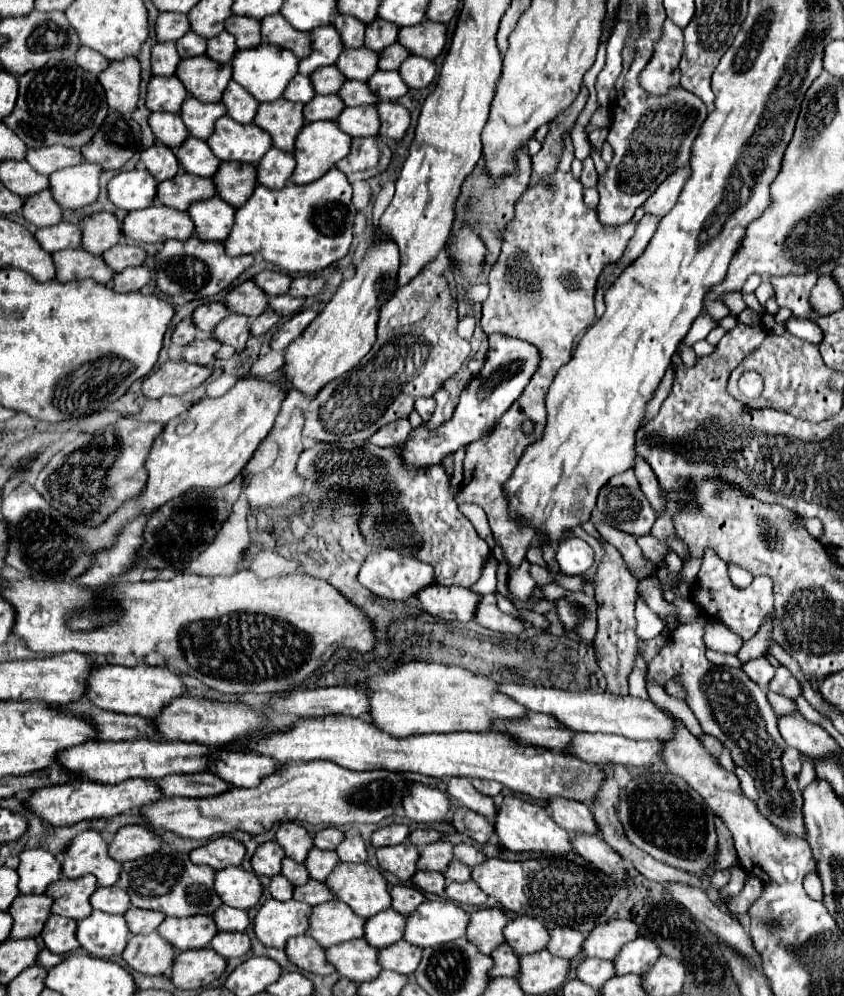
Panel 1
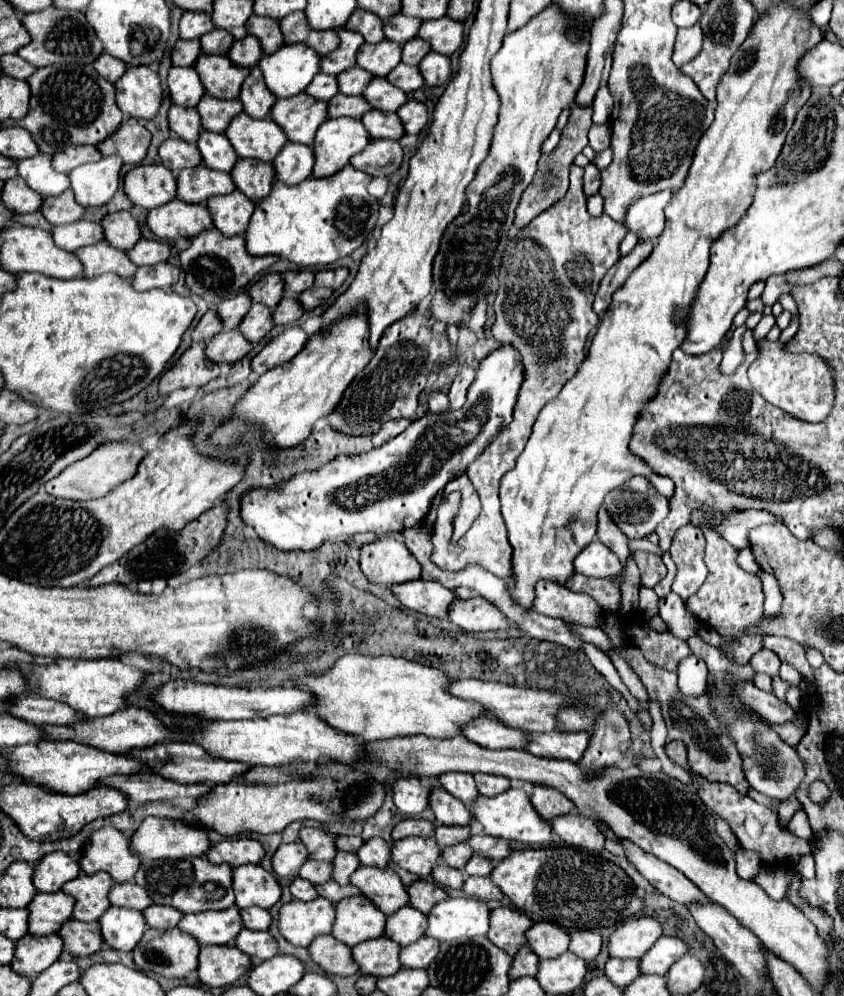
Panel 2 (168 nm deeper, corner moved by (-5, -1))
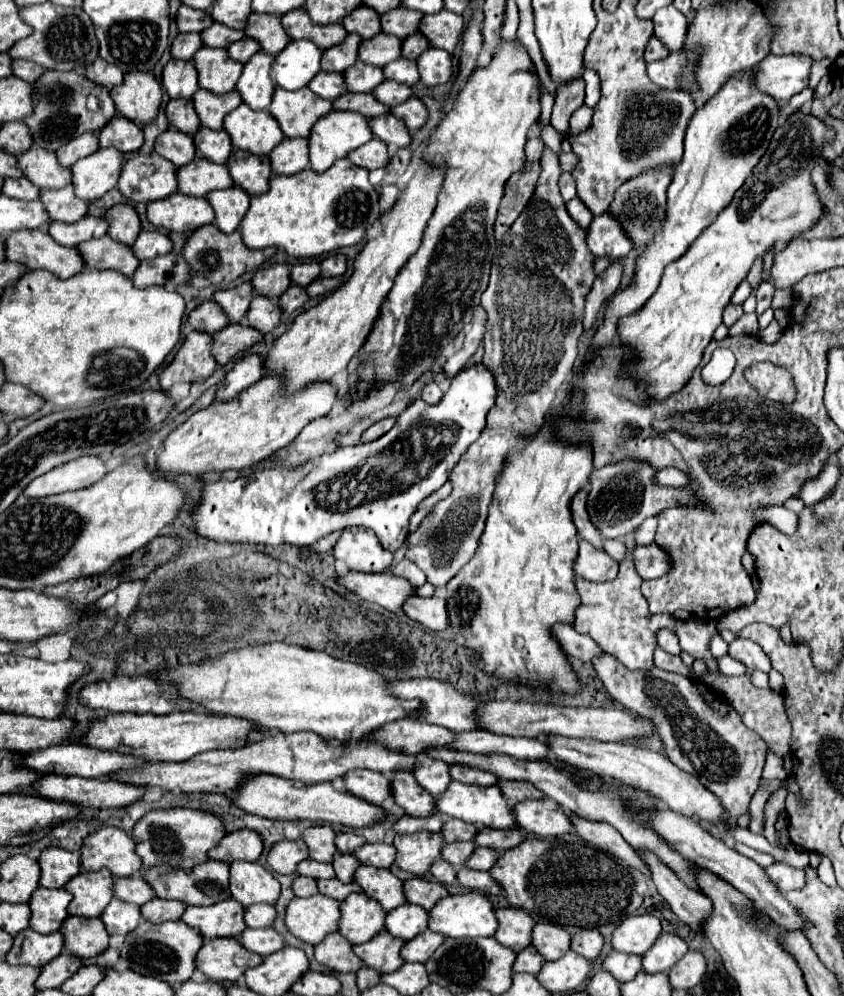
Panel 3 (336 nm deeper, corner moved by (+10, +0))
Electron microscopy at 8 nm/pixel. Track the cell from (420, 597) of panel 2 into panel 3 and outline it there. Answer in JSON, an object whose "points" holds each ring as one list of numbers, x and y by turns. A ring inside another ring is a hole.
{"points":[[350,571,346,577,338,577,338,581,354,591,360,599,376,603,388,611,402,611,404,601,410,595,416,595,416,587,406,579,396,577,392,573,354,573]]}

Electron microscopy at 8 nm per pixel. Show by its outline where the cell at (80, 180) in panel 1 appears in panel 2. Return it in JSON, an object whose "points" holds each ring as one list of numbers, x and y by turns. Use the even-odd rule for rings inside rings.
{"points":[[103,156,99,162,75,168,69,176,75,200,85,208,107,204,119,188,121,166,119,156]]}

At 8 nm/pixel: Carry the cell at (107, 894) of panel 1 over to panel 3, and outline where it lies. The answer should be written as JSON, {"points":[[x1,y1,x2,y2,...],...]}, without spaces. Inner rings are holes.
{"points":[[130,875,124,879,114,879,114,897,132,905,144,905,154,895,138,875]]}

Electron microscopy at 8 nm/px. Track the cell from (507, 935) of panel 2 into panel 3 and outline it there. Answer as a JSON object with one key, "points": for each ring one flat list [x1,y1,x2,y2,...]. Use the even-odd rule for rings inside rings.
{"points":[[496,909,494,911,498,919,498,929,494,933,494,939,502,943,504,947,512,951,520,951,530,945,530,933,534,927,534,921,530,915,526,915,520,909]]}

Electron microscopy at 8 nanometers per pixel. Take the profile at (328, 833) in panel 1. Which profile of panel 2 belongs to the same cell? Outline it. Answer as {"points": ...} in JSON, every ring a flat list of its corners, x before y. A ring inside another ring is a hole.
{"points":[[337,836,335,844,343,852,357,852,363,844,363,838,359,838,359,836]]}

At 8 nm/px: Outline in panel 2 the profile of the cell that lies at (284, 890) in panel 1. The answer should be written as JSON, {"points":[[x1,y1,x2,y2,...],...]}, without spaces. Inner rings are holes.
{"points":[[299,876,291,882,289,890,291,890,293,898,297,898,297,900,315,900,319,896,319,892,315,890,315,886,311,882,299,878]]}

